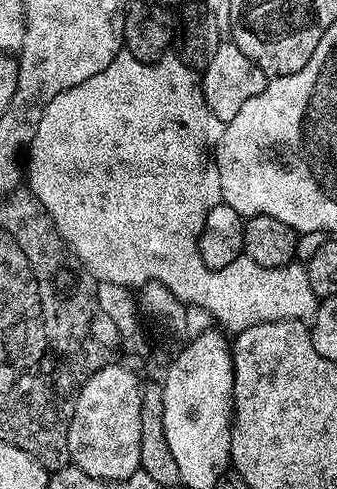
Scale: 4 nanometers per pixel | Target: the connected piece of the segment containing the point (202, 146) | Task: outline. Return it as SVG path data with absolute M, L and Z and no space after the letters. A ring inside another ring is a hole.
M122 52L115 56L115 60L111 60L111 64L107 64L107 68L103 68L103 72L99 72L99 76L83 80L83 84L75 84L75 88L67 88L67 92L59 92L59 96L55 96L55 100L51 100L47 108L43 108L43 116L35 128L35 136L27 151L27 186L28 182L30 186L28 189L53 221L57 235L65 241L65 245L98 283L110 282L128 288L142 288L151 282L157 282L167 287L182 304L202 306L218 322L218 327L226 326L221 327L226 331L240 332L264 322L305 322L312 319L317 313L319 299L315 292L311 292L311 280L307 280L304 265L290 264L264 270L252 264L236 264L218 271L204 266L199 254L200 233L203 232L207 212L211 212L211 208L215 208L221 202L219 172L216 157L211 153L211 138L209 142L209 122L211 123L211 115L201 91L198 75L180 57L165 56L151 63L140 62L135 60L135 56Z

